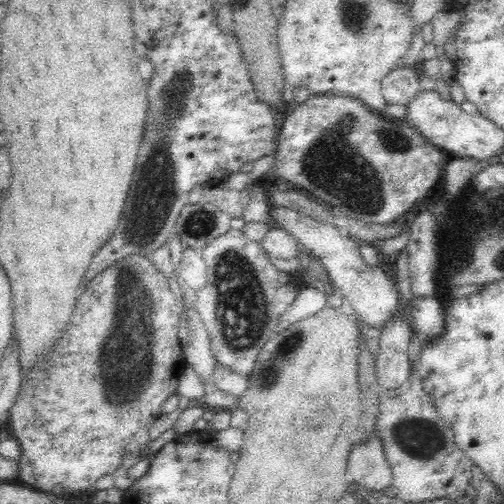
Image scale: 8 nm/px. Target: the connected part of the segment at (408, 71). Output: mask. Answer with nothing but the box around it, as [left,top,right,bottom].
[381,66,420,108]

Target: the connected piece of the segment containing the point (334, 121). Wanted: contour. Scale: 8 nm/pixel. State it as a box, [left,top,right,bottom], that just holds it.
[274,94,451,224]

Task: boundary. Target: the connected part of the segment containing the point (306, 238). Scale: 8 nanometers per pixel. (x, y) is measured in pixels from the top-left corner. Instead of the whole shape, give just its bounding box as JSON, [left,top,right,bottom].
[268,205,400,330]

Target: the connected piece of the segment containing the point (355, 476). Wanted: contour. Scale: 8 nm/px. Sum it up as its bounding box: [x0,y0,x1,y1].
[348,436,393,494]

